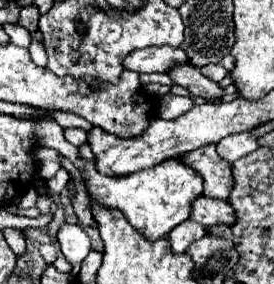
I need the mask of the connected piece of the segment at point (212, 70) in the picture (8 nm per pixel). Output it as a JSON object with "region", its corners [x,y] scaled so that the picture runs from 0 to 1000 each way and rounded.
{"region":[[[755,225],[755,232],[726,239],[726,246],[734,246],[734,261],[748,261],[755,275],[770,275],[777,289],[799,289],[799,282],[814,282],[814,275],[828,268],[828,246],[821,246],[814,232],[799,232],[799,225]]]}

